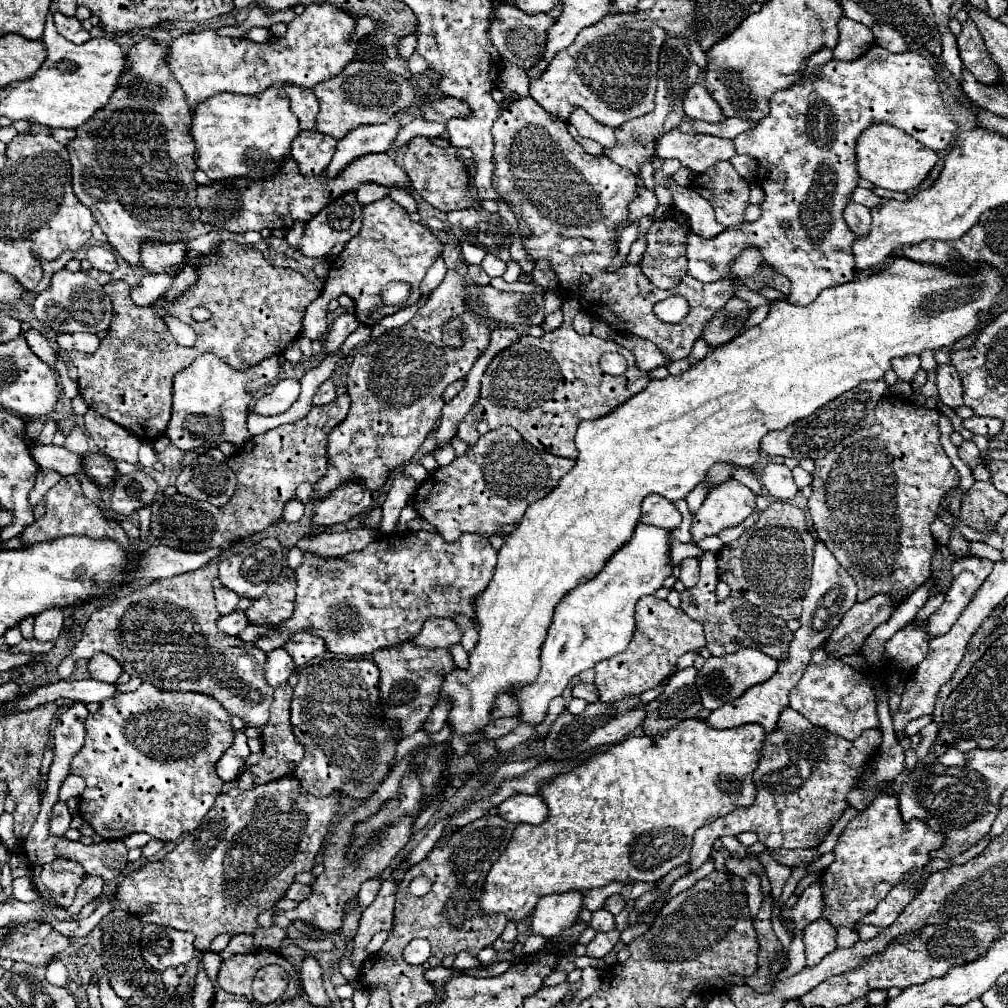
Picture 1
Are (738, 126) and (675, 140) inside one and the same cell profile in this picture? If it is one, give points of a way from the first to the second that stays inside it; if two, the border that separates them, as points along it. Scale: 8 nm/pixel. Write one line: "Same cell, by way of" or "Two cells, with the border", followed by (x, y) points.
Two cells, with the border (696, 133), (734, 139)

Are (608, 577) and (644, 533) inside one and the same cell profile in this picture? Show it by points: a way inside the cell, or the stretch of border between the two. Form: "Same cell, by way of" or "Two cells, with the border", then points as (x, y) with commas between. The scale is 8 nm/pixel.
Same cell, by way of (648, 567)

